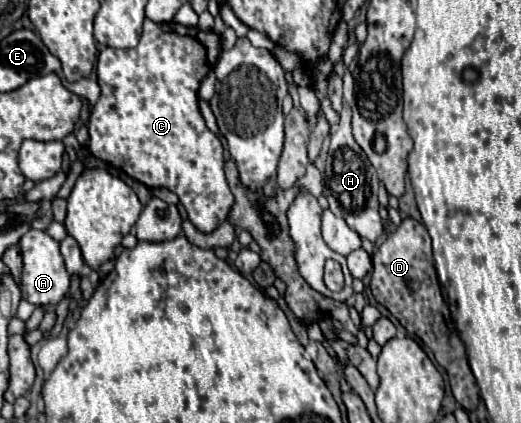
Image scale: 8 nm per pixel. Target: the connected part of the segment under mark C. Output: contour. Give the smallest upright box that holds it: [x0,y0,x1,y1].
[90,18,234,234]

